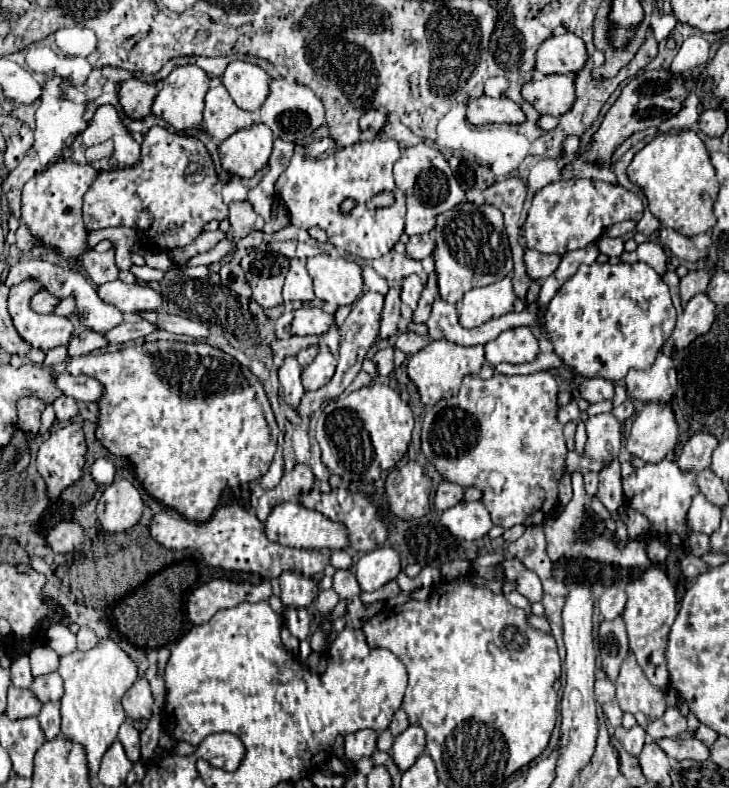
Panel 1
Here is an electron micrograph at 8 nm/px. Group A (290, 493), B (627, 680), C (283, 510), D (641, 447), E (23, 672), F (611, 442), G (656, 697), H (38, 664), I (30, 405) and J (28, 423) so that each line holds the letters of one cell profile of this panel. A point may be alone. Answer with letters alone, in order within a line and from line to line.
A
B G
C
D
E
F
H
I J

